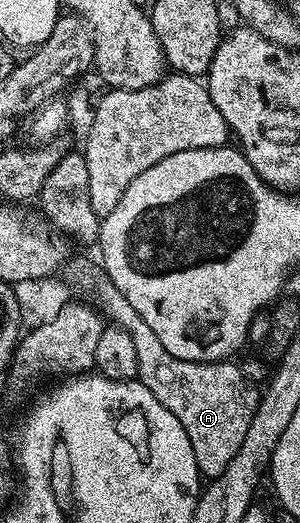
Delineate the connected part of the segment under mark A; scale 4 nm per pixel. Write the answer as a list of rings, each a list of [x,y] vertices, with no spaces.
[[[91,263],[85,264],[83,271],[72,273],[72,281],[85,294],[91,295],[87,296],[90,302],[97,305],[98,310],[114,326],[125,329],[125,333],[129,333],[129,337],[133,337],[133,345],[137,352],[138,382],[143,383],[145,389],[149,389],[149,393],[153,393],[153,397],[157,397],[157,401],[161,401],[161,405],[165,405],[165,409],[169,409],[169,413],[173,413],[173,417],[177,417],[177,421],[181,421],[181,429],[185,429],[185,433],[189,436],[189,445],[193,445],[193,457],[199,466],[200,476],[219,475],[225,469],[225,465],[229,465],[229,461],[233,461],[237,449],[241,449],[241,441],[245,441],[245,433],[249,433],[253,413],[259,404],[260,388],[242,375],[238,362],[198,363],[173,357],[173,353],[169,353],[169,349],[165,349],[165,345],[161,345],[157,333],[153,333],[153,329],[149,329],[149,325],[145,325],[145,321],[141,321],[137,309],[133,309],[133,305],[129,305],[129,301],[125,301],[125,293],[121,293],[121,289],[117,289],[117,285],[113,285],[107,272],[96,264],[95,267]]]

